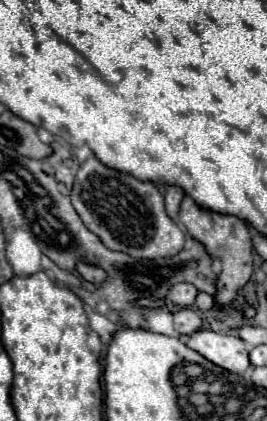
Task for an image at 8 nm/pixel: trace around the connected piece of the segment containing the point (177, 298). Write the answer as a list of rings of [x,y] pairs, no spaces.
[[[177,283],[169,289],[167,293],[167,301],[171,301],[173,305],[179,305],[179,307],[191,307],[195,303],[195,297],[197,297],[197,289],[195,285],[191,283]]]

